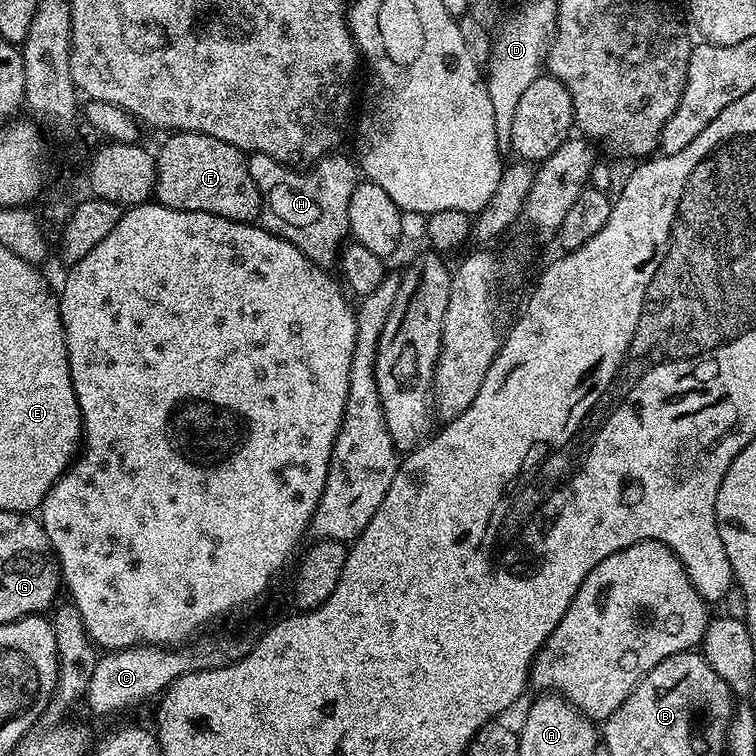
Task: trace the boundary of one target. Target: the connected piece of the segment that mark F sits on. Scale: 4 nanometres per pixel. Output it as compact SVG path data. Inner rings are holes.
M177 132L172 136L156 157L156 191L155 199L167 208L184 210L185 212L209 212L234 222L253 223L260 214L260 191L248 169L248 156L239 148L230 146L230 142L222 142L218 138L210 138L201 132Z

